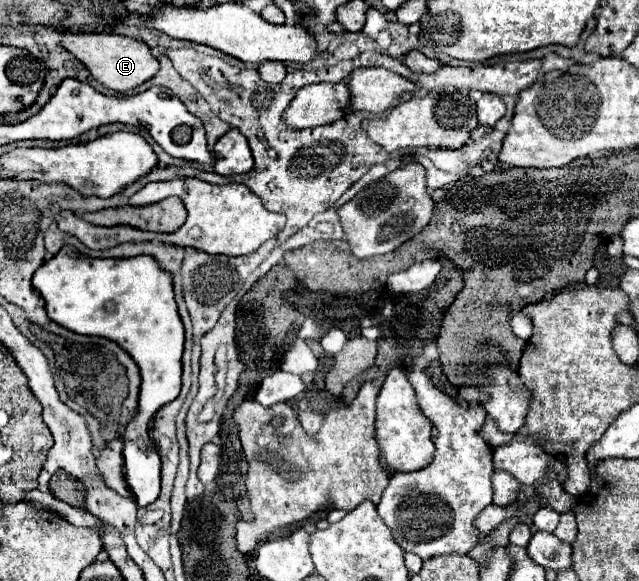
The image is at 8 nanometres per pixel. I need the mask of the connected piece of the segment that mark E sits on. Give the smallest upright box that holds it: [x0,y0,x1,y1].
[60,30,158,92]

